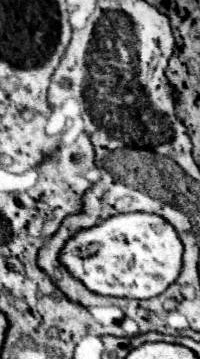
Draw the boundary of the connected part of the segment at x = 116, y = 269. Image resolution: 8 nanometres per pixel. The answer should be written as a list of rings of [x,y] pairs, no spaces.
[[[124,213],[102,221],[92,229],[82,229],[72,237],[60,253],[60,261],[68,267],[68,271],[80,279],[90,291],[98,295],[112,297],[134,297],[134,299],[150,299],[164,293],[180,275],[184,257],[184,243],[176,235],[176,229],[160,215],[152,213]]]

